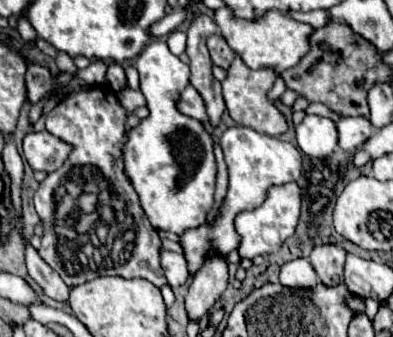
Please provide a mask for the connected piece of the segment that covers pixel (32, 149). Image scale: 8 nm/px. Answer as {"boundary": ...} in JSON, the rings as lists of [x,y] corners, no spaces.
{"boundary":[[[41,131],[41,133],[29,133],[23,139],[23,151],[33,171],[51,173],[63,165],[71,147],[67,147],[67,143],[63,143],[55,135]]]}

